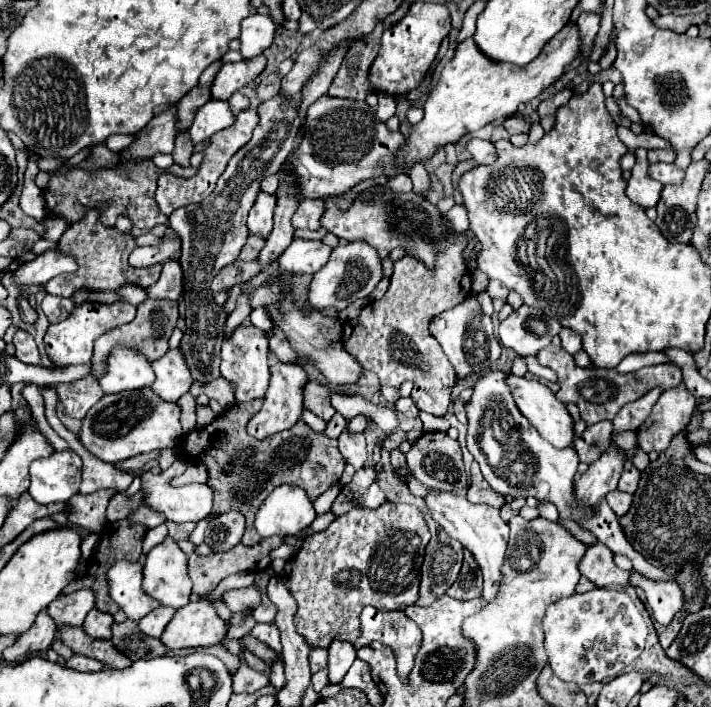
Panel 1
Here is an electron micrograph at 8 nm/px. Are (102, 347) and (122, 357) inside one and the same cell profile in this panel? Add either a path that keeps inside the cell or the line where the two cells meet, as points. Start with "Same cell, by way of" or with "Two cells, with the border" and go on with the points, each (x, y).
Two cells, with the border (98, 381), (99, 378), (105, 375), (109, 356), (117, 346), (126, 346), (136, 350), (142, 357), (145, 357), (152, 363)

